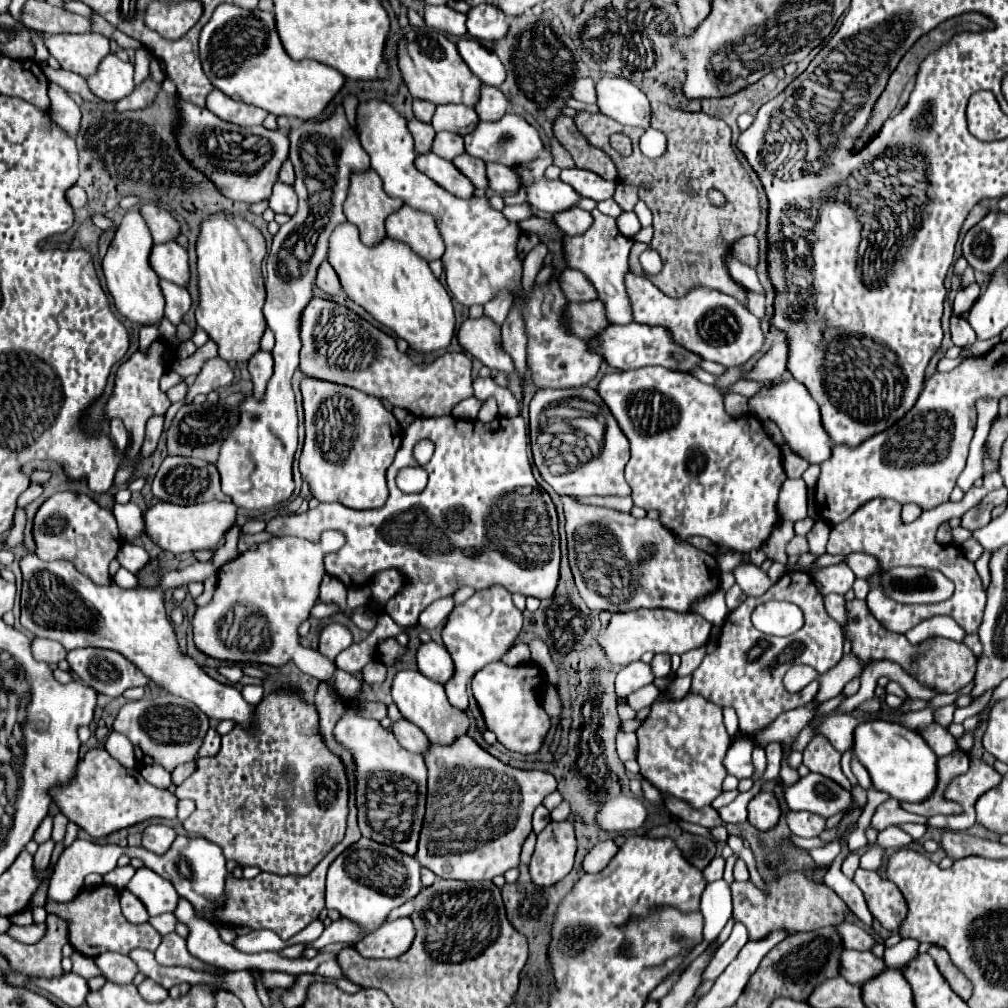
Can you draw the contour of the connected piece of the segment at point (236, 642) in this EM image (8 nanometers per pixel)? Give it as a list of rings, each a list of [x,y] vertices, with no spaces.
[[[334,530],[325,531],[319,543],[309,543],[299,537],[273,537],[259,543],[257,549],[249,549],[227,561],[217,571],[213,599],[193,615],[195,647],[207,657],[233,663],[251,661],[281,667],[293,659],[303,673],[329,683],[335,671],[333,661],[315,649],[299,647],[297,629],[317,603],[319,585],[325,575],[323,557],[337,552],[344,544],[343,533]]]

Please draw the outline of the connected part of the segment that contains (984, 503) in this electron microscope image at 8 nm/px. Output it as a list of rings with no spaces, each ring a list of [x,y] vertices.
[[[1001,487],[997,491],[991,491],[989,495],[985,495],[973,509],[969,509],[963,517],[961,517],[961,527],[969,529],[969,531],[975,531],[975,529],[981,529],[985,527],[989,521],[991,521],[991,511],[993,507],[1001,505],[1007,501],[1007,489]]]

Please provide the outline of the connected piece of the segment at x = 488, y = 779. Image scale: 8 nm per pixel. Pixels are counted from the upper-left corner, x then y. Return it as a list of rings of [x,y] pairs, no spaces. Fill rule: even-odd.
[[[461,735],[457,737],[451,745],[435,745],[431,743],[429,749],[423,753],[425,757],[425,765],[429,769],[429,793],[427,793],[427,811],[425,811],[425,819],[423,819],[423,829],[421,829],[421,835],[419,835],[419,847],[417,847],[417,853],[415,853],[415,859],[431,869],[437,877],[441,879],[459,879],[459,881],[491,881],[495,875],[503,875],[507,869],[513,869],[513,867],[519,867],[519,853],[521,853],[521,847],[527,839],[527,835],[531,833],[531,815],[533,811],[543,803],[543,799],[553,793],[557,789],[557,781],[551,773],[545,773],[545,771],[521,771],[521,769],[515,769],[515,767],[509,767],[505,763],[501,763],[499,759],[495,759],[493,755],[489,755],[487,751],[483,751],[471,737],[467,735]],[[443,825],[451,825],[451,829],[459,829],[459,853],[443,853],[443,849],[439,849],[439,845],[443,845],[443,841],[435,841],[435,837],[431,837],[431,833],[439,833],[439,829],[443,829]]]

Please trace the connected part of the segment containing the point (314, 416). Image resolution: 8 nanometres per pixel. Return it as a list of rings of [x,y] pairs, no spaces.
[[[303,377],[301,383],[305,409],[305,445],[299,459],[299,471],[307,481],[309,491],[321,503],[341,503],[349,509],[377,509],[383,507],[389,489],[385,471],[401,445],[403,431],[379,399],[347,389],[345,385],[331,385],[329,381],[315,381]]]

